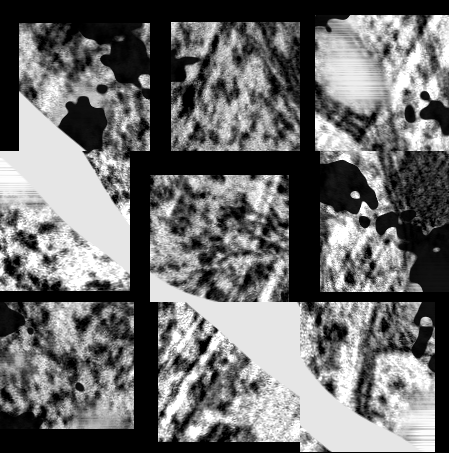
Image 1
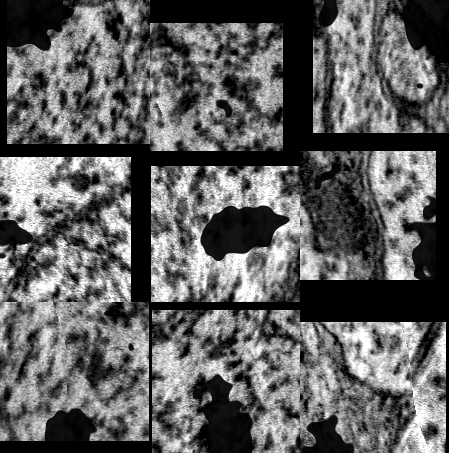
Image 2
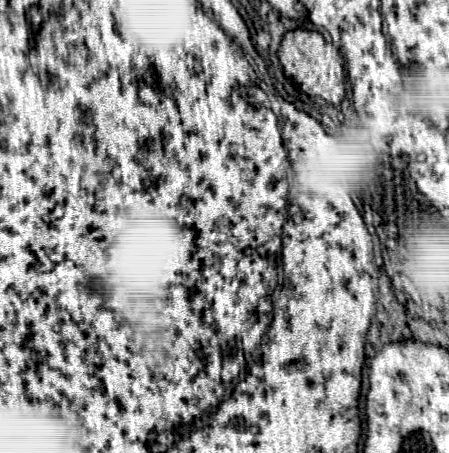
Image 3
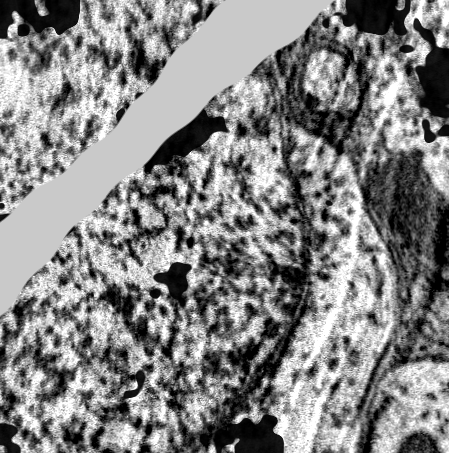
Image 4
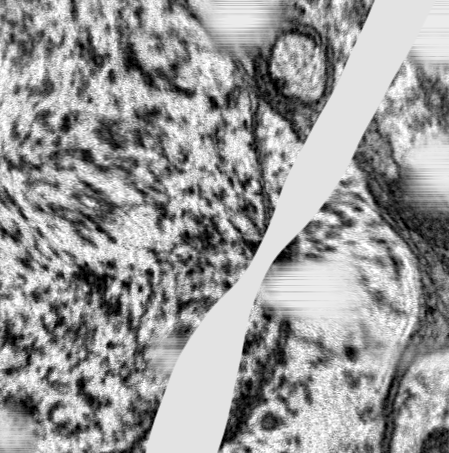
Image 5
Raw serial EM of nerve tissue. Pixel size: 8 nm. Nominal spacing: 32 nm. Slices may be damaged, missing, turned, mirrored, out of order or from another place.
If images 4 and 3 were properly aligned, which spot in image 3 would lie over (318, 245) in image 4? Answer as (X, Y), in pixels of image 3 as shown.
(299, 220)

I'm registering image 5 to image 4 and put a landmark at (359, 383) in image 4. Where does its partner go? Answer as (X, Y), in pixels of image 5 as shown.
(382, 378)

